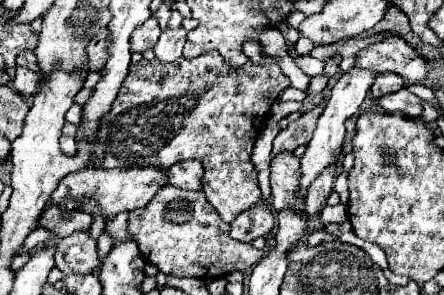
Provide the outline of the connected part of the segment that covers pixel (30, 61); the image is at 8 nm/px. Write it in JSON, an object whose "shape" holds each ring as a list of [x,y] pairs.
{"shape":[[[24,50],[22,54],[18,54],[16,64],[18,64],[18,66],[22,66],[22,68],[30,68],[30,70],[38,72],[38,62],[36,62],[36,58],[34,58],[34,52],[32,52],[32,50]]]}

